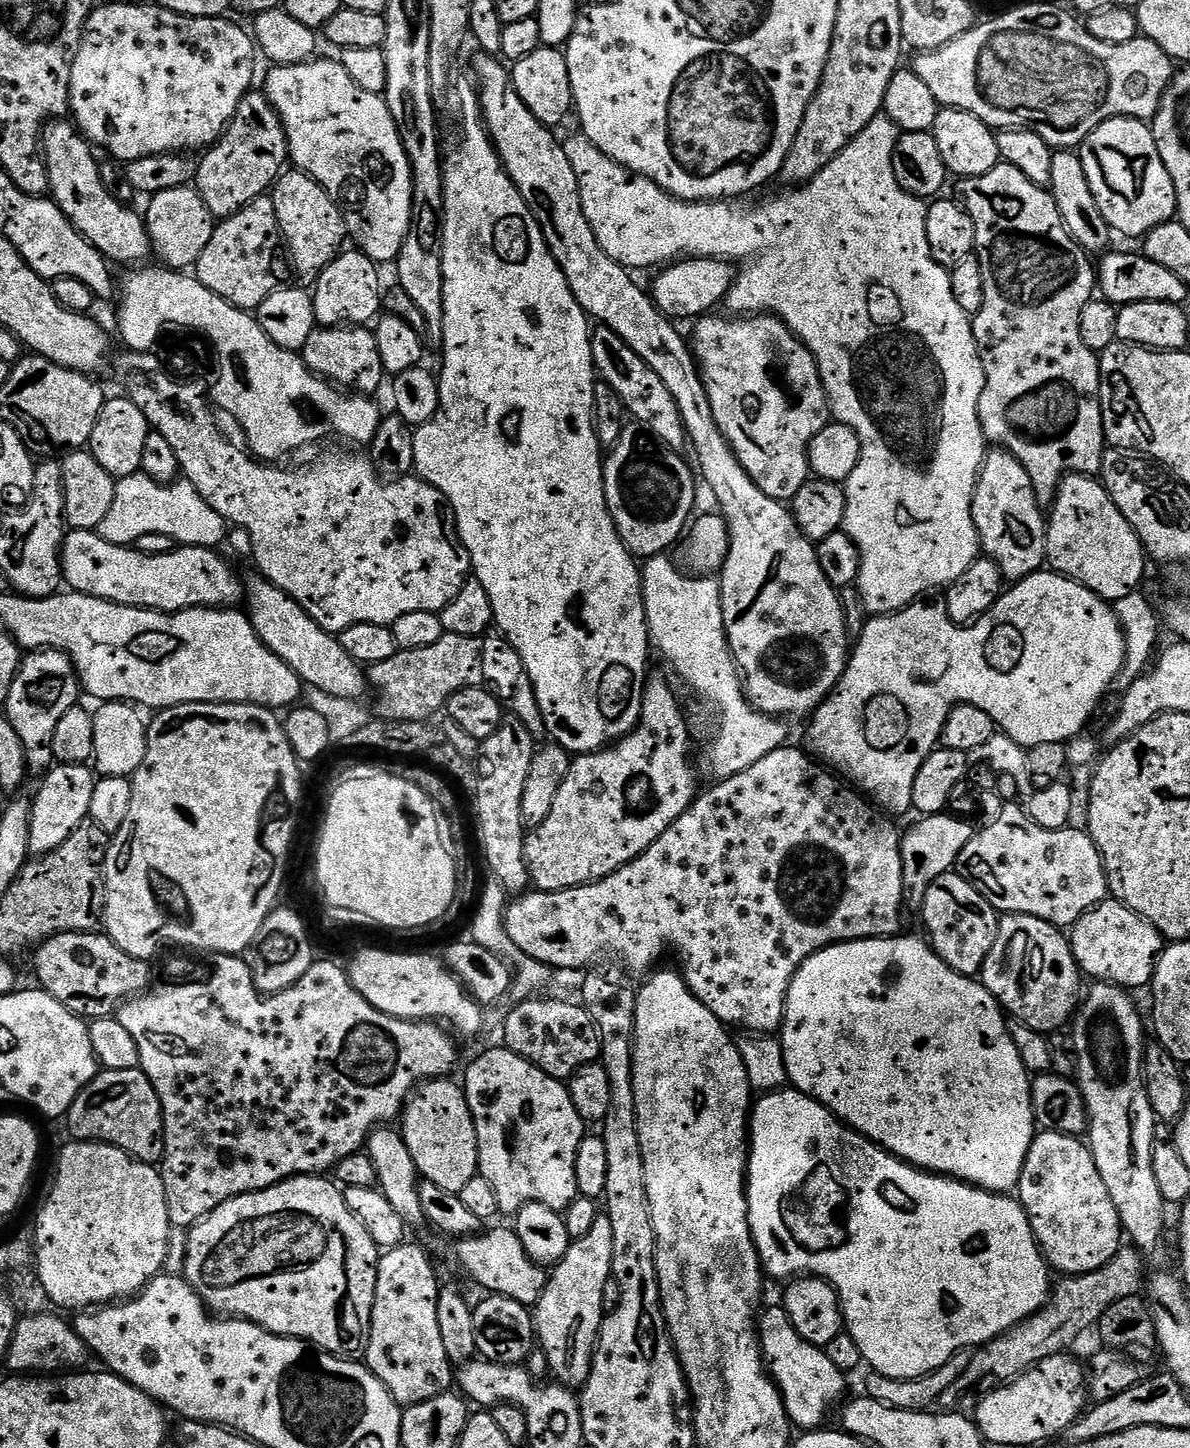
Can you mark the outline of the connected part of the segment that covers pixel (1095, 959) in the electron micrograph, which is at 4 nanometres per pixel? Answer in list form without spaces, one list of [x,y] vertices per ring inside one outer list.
[[[1115,898],[1103,900],[1101,904],[1095,904],[1090,911],[1082,914],[1082,918],[1078,918],[1076,923],[1071,925],[1070,943],[1076,964],[1085,977],[1093,976],[1091,978],[1093,981],[1101,984],[1115,984],[1116,987],[1125,990],[1147,989],[1151,985],[1156,963],[1160,961],[1160,953],[1166,947],[1165,937],[1160,935],[1149,920],[1139,916],[1137,912],[1130,910]]]

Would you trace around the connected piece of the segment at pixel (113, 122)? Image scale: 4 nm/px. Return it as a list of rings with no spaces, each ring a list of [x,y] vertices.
[[[159,3],[152,4],[104,4],[92,9],[90,18],[84,24],[84,37],[76,51],[76,57],[70,70],[70,109],[71,119],[74,121],[79,133],[85,140],[91,142],[97,149],[105,148],[109,157],[120,162],[146,158],[154,154],[167,152],[187,153],[188,148],[207,149],[215,145],[225,128],[236,117],[238,106],[244,95],[253,87],[252,75],[256,72],[258,49],[249,33],[244,32],[236,24],[231,24],[228,18],[218,16],[183,16],[171,12],[168,8],[160,7]]]

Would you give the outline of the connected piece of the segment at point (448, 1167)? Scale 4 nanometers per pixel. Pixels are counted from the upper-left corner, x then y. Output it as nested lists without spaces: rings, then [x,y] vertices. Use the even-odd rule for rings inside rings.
[[[455,1079],[429,1080],[413,1091],[404,1105],[402,1135],[421,1177],[442,1190],[459,1193],[478,1174],[478,1138],[464,1089]]]

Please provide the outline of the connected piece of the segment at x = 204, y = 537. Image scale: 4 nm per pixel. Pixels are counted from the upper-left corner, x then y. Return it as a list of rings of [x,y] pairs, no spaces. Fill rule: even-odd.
[[[137,474],[119,477],[115,486],[114,503],[96,531],[103,540],[112,545],[124,547],[135,545],[136,540],[146,534],[162,534],[170,537],[180,546],[215,549],[220,546],[216,544],[222,543],[224,540],[224,528],[226,529],[226,522],[201,498],[198,490],[194,490],[194,486],[187,480],[180,478],[170,484],[159,484],[154,482],[154,478]]]

